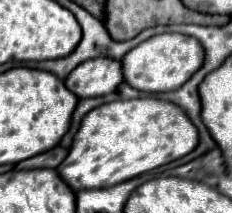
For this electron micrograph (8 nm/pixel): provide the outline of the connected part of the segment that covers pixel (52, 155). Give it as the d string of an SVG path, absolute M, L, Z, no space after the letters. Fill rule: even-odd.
M54 147L54 149L46 151L46 153L40 153L40 155L34 155L34 157L26 159L26 161L20 161L16 165L16 169L38 169L38 167L52 167L52 169L56 169L58 163L62 163L62 159L66 159L66 155L68 155L68 149Z

